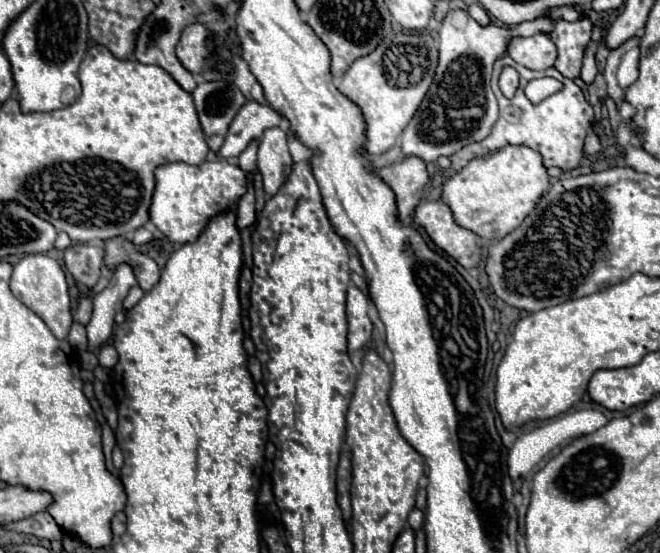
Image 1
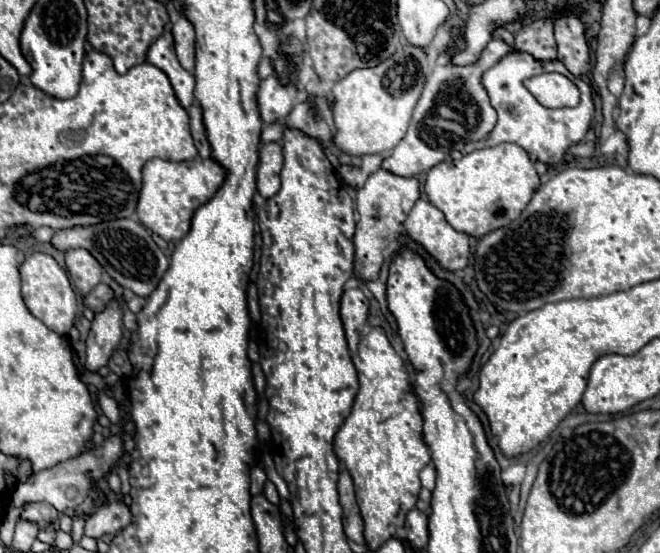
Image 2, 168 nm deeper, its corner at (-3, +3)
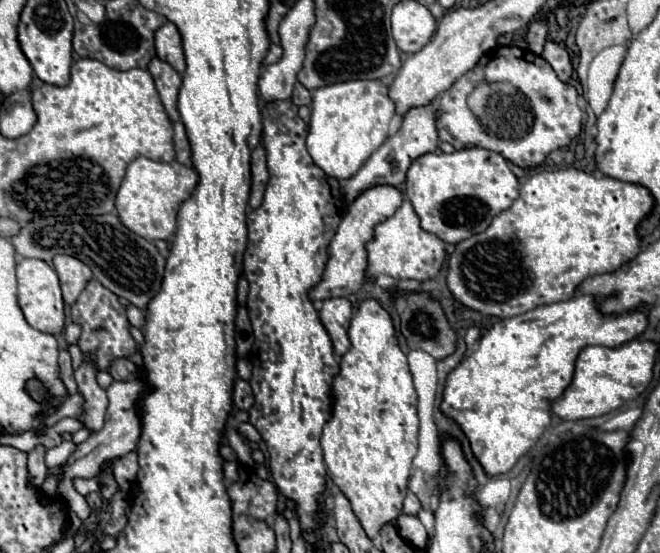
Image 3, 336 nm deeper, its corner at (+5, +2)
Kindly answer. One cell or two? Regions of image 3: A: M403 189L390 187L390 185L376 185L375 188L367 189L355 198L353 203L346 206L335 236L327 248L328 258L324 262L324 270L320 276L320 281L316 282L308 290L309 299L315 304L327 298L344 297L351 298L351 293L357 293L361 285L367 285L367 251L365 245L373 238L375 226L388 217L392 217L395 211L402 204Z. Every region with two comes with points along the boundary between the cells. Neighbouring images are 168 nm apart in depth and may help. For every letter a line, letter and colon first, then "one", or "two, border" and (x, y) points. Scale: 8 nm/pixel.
A: one

